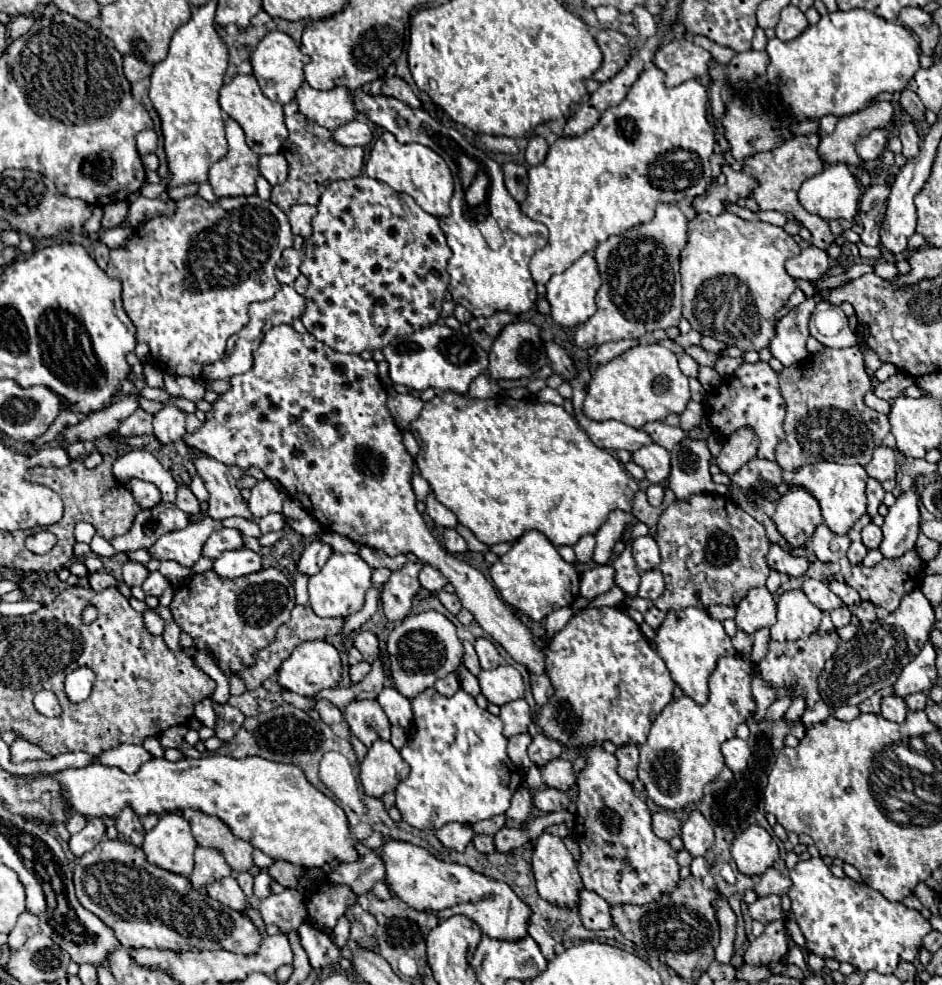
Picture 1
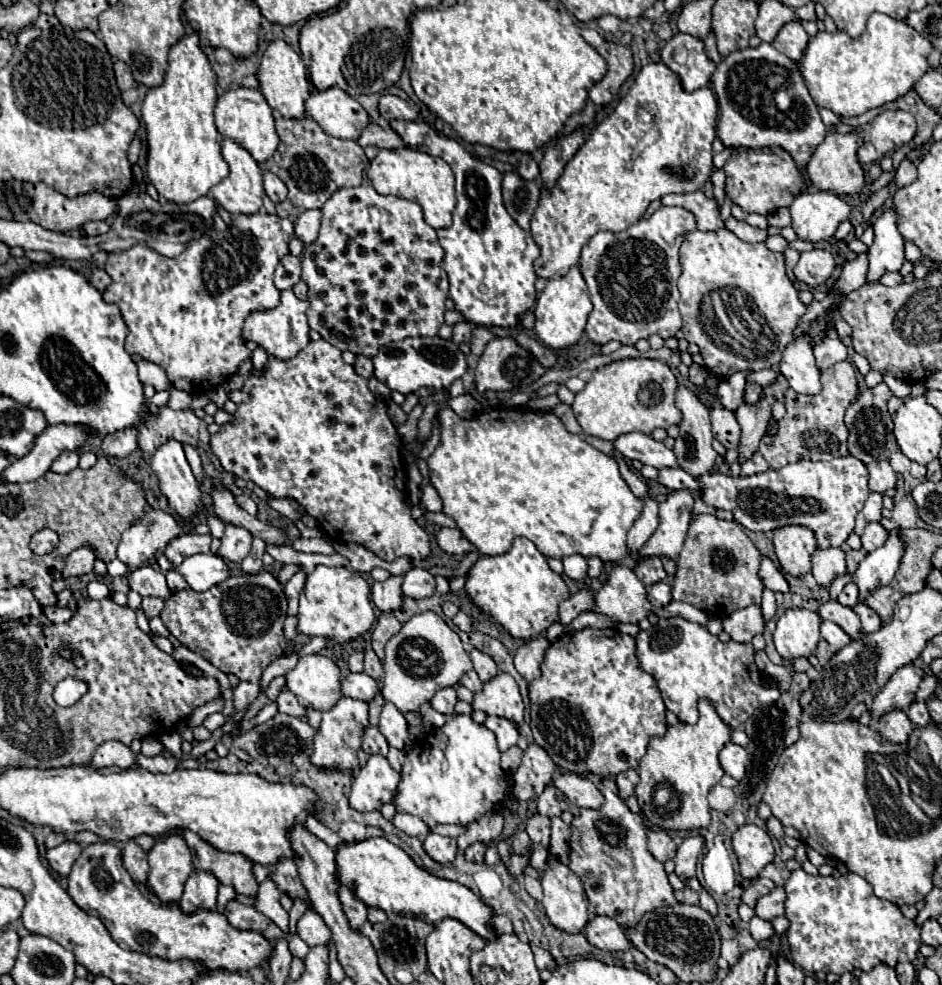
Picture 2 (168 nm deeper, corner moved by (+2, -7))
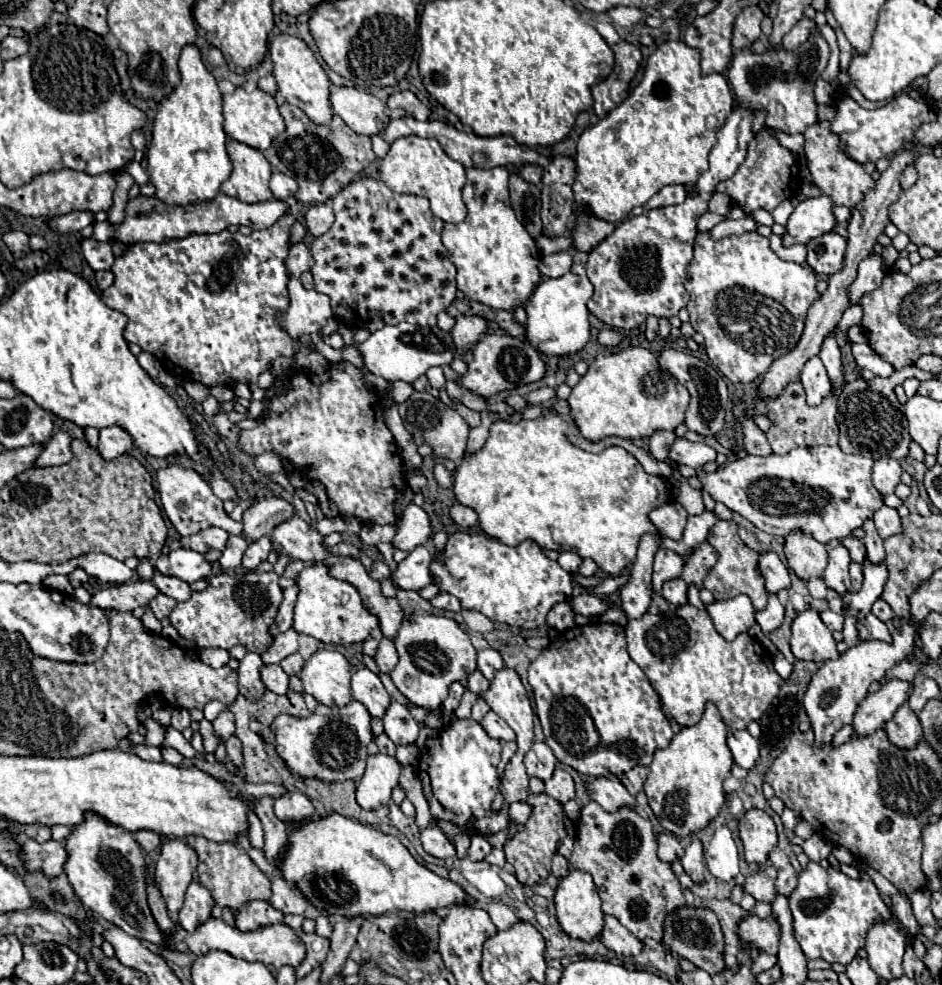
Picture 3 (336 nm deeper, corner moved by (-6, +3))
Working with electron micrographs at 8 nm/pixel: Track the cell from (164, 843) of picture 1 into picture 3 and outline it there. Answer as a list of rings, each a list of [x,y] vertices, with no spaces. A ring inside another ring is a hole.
[[[168,840],[162,844],[162,854],[156,862],[154,882],[172,918],[176,918],[178,910],[182,908],[184,894],[194,878],[196,864],[198,856],[188,844],[180,840]]]

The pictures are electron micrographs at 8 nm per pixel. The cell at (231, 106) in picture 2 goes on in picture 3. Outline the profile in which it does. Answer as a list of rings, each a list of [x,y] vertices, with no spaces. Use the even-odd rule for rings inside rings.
[[[236,88],[234,94],[224,96],[224,132],[228,134],[228,138],[252,146],[256,150],[266,150],[272,144],[272,140],[278,134],[282,134],[282,130],[284,130],[284,120],[270,94],[264,94],[260,90],[248,94],[242,88]]]

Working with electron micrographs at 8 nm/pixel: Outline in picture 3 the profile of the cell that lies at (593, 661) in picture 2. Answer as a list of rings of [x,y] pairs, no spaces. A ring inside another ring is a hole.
[[[584,624],[584,626],[574,626],[562,634],[556,636],[556,640],[550,642],[548,648],[544,648],[536,660],[532,660],[530,668],[528,668],[528,684],[532,686],[532,692],[534,692],[534,702],[536,702],[536,714],[540,718],[540,724],[542,724],[542,730],[544,730],[544,736],[546,736],[546,744],[554,750],[556,758],[566,764],[566,766],[572,766],[576,772],[580,774],[586,774],[586,776],[594,776],[594,778],[600,778],[600,776],[622,776],[624,772],[636,768],[636,766],[650,766],[652,762],[652,756],[658,748],[666,748],[672,740],[672,728],[670,728],[670,722],[668,718],[664,716],[662,712],[662,706],[660,706],[660,698],[656,694],[656,690],[650,686],[646,674],[642,672],[642,668],[632,662],[632,658],[628,656],[626,652],[626,634],[624,634],[624,628],[618,626],[618,624]]]

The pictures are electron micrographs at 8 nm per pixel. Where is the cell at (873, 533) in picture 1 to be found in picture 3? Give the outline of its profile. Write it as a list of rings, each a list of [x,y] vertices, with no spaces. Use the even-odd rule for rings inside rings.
[[[882,506],[880,510],[874,512],[874,524],[876,524],[876,530],[878,534],[886,540],[894,534],[900,534],[902,532],[902,524],[900,524],[900,516],[894,508],[890,506]]]

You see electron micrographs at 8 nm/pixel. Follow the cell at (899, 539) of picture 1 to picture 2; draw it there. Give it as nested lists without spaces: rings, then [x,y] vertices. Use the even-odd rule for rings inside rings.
[[[890,530],[888,532],[888,540],[884,542],[884,546],[880,546],[874,552],[868,552],[866,558],[862,560],[862,564],[858,566],[856,574],[854,574],[854,582],[860,588],[860,602],[864,602],[866,592],[882,586],[882,584],[890,584],[890,580],[894,578],[900,560],[906,552],[908,544],[906,540],[900,536],[900,530]]]

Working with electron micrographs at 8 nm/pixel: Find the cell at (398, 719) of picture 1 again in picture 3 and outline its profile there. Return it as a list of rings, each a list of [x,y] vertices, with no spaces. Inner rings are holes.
[[[392,702],[386,710],[384,718],[384,732],[396,746],[414,744],[418,738],[418,722],[408,714],[406,706],[400,702]]]

